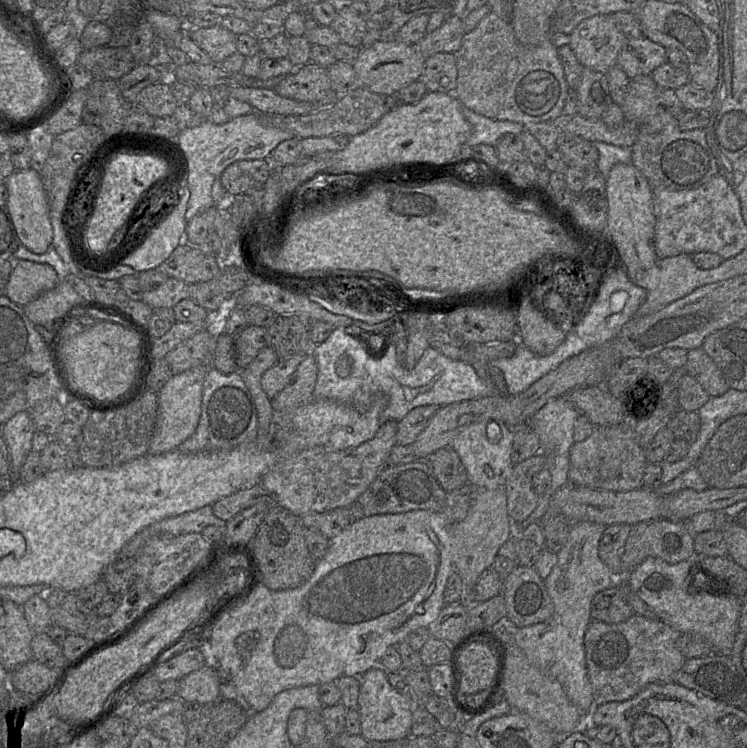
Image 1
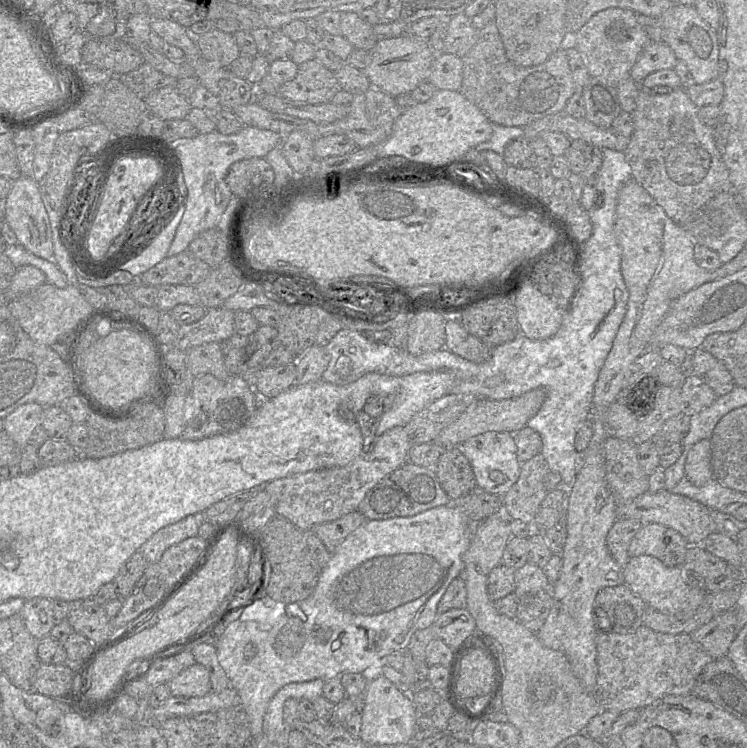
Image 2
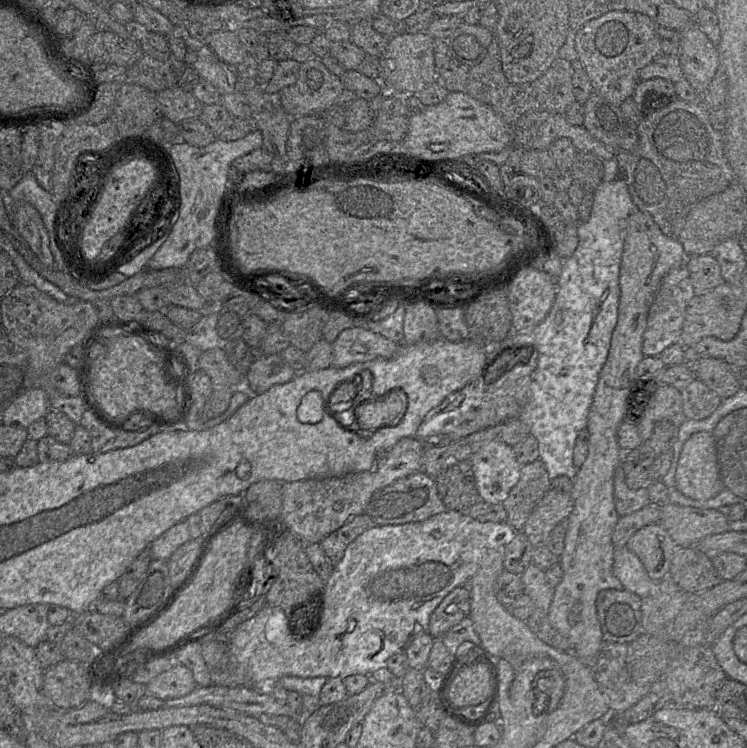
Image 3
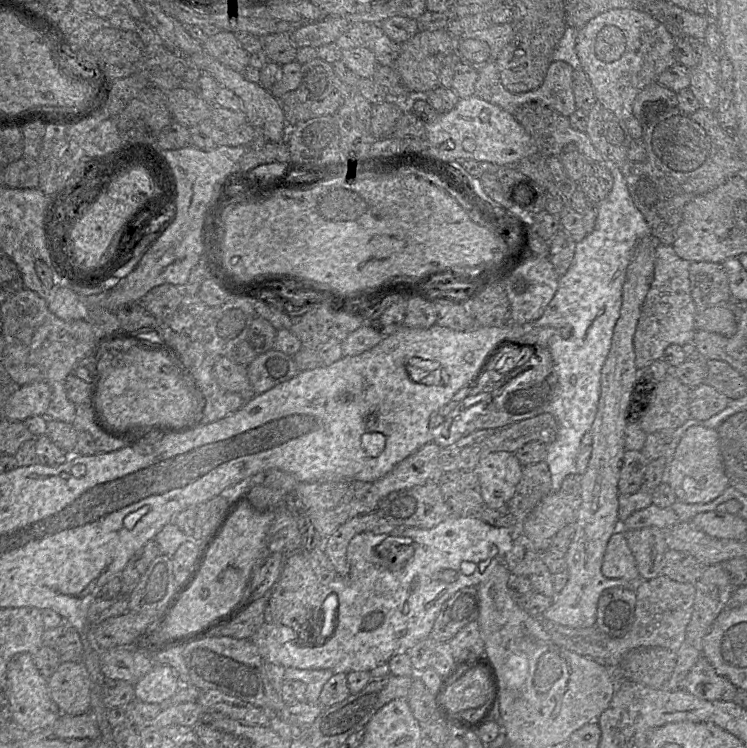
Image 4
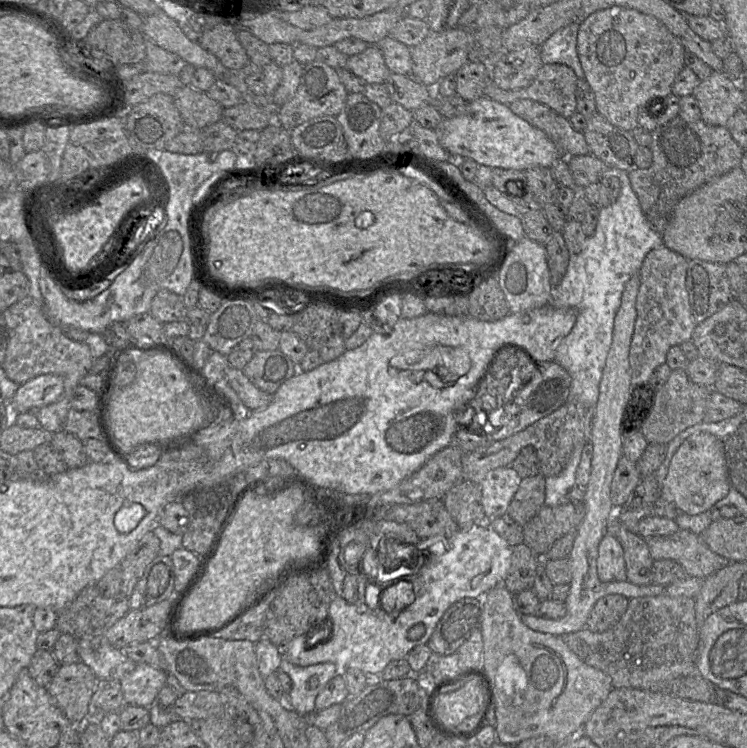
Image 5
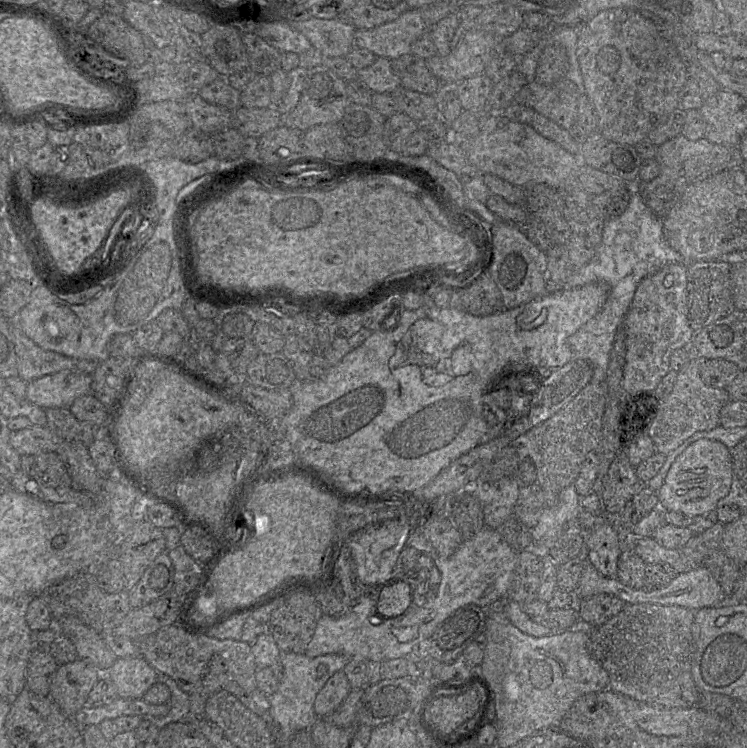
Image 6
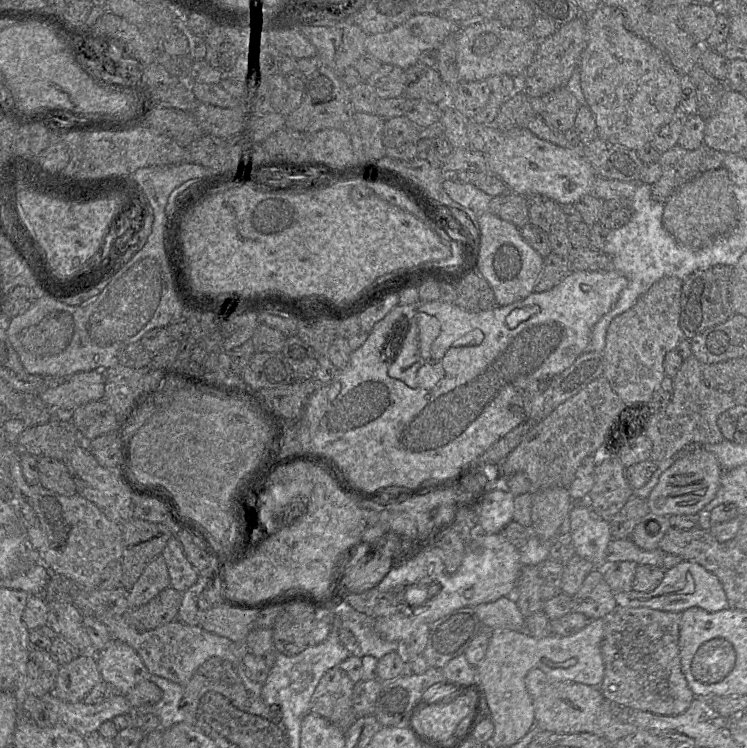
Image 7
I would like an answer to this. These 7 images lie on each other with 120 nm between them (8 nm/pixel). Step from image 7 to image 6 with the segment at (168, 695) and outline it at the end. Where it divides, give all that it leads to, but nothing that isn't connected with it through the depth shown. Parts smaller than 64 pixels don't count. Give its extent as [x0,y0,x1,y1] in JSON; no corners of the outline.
[140,673,190,729]

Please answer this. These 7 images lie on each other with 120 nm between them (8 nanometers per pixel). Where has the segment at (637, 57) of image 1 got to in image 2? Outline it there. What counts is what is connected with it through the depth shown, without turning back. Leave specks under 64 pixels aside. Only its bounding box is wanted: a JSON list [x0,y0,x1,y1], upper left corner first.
[630,41,678,85]

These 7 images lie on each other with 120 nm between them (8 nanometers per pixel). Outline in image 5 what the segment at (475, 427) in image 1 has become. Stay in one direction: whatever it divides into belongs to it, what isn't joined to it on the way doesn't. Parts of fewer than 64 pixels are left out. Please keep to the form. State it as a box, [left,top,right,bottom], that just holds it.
[480,466,521,522]

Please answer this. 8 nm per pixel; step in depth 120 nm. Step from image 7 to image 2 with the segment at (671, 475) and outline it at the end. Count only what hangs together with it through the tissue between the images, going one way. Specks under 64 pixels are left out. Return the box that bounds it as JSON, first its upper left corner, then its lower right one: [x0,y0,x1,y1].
[685,439,713,487]

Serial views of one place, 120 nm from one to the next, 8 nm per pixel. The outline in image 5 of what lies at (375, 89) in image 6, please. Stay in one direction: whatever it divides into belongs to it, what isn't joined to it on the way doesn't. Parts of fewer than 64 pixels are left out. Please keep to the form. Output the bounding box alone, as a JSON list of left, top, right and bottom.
[346,45,391,84]

